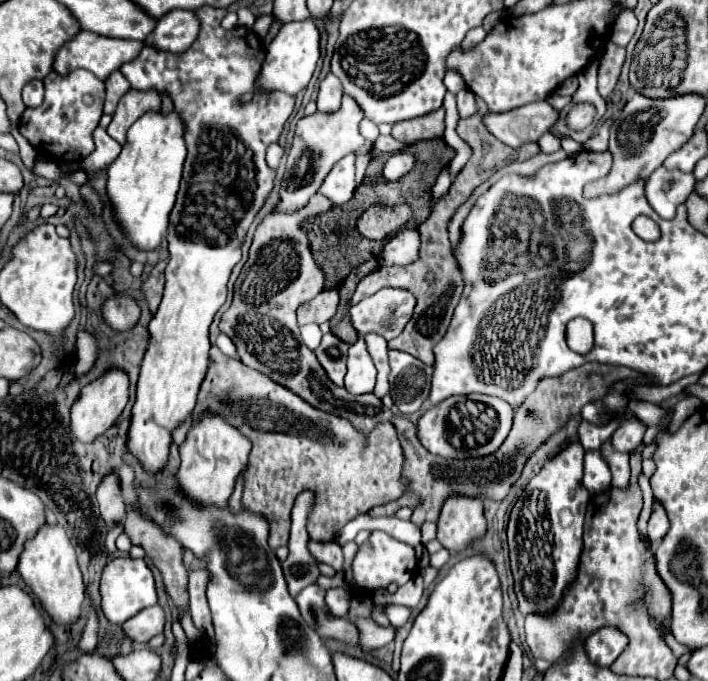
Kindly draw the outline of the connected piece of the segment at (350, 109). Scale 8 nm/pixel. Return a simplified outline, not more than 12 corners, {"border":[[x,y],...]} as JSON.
{"border":[[363,112],[335,114],[297,122],[275,212],[293,214],[331,168],[359,152]]}

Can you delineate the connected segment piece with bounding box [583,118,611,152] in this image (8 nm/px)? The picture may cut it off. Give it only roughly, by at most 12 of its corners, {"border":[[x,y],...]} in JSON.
{"border":[[611,118],[583,146],[595,152],[607,150]]}

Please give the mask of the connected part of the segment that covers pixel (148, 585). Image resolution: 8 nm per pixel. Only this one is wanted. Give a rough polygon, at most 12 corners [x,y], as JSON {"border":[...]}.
{"border":[[113,558],[101,578],[101,608],[123,624],[157,604],[145,560]]}

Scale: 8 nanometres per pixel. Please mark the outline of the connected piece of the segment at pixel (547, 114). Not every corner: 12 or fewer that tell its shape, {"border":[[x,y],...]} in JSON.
{"border":[[549,102],[487,114],[487,130],[519,148],[559,120]]}

